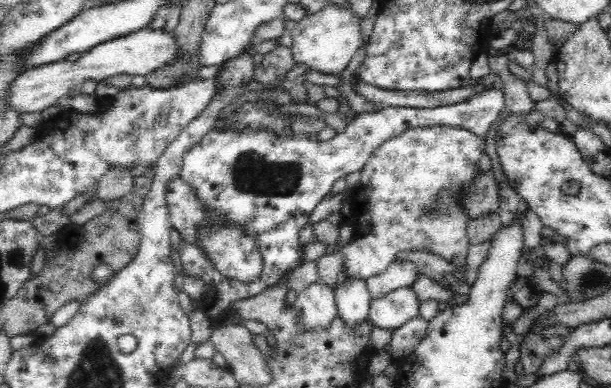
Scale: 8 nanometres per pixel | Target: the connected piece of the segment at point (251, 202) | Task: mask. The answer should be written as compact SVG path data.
M497 81L495 86L483 88L464 102L453 105L423 109L382 107L370 113L355 113L343 132L336 132L329 141L320 144L306 137L291 139L266 131L225 133L211 130L183 157L180 178L195 189L195 196L199 196L207 208L219 216L220 221L230 221L254 232L263 255L264 271L259 281L249 284L221 277L195 245L183 244L182 241L179 254L184 274L200 277L207 286L207 292L197 308L218 326L217 312L220 309L230 311L231 303L263 293L279 283L287 271L298 268L303 255L303 247L298 244L298 233L306 225L307 216L327 196L337 179L361 171L373 151L387 139L399 137L409 129L437 125L466 129L477 137L485 138L503 107L505 94Z

